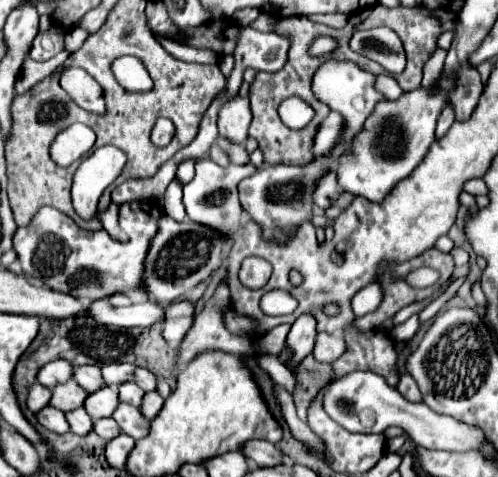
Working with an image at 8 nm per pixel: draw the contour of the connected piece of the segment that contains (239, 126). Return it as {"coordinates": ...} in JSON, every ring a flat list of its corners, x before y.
{"coordinates":[[234,98,232,102,224,104,224,110,220,110,220,120,217,122,219,135,234,144,244,144,250,122,252,112,248,98]]}

